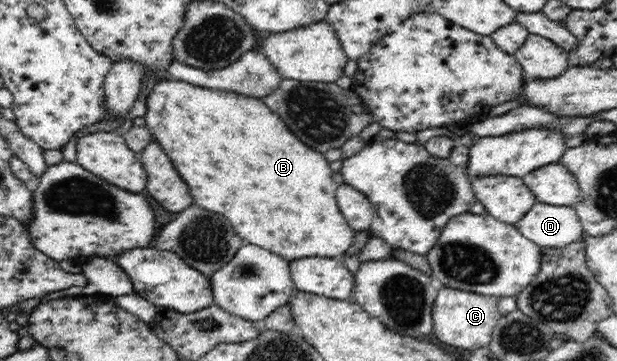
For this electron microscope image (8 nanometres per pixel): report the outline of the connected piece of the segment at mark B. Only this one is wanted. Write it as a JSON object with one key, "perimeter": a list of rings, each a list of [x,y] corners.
{"perimeter":[[[162,81],[147,97],[145,126],[170,156],[174,168],[190,186],[196,204],[226,216],[236,234],[290,262],[306,257],[344,257],[354,242],[354,230],[339,209],[333,170],[324,154],[302,144],[262,99],[201,88],[184,81]]]}

